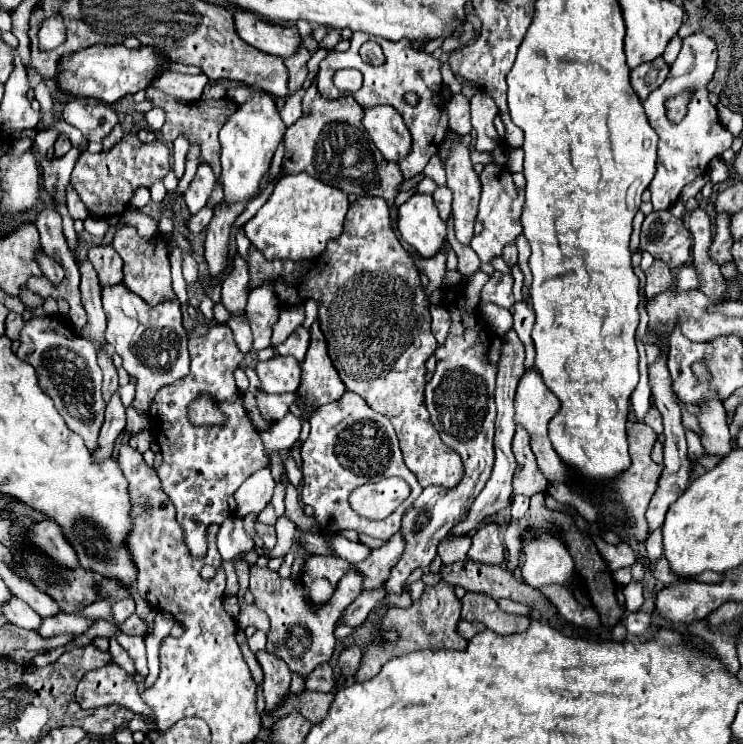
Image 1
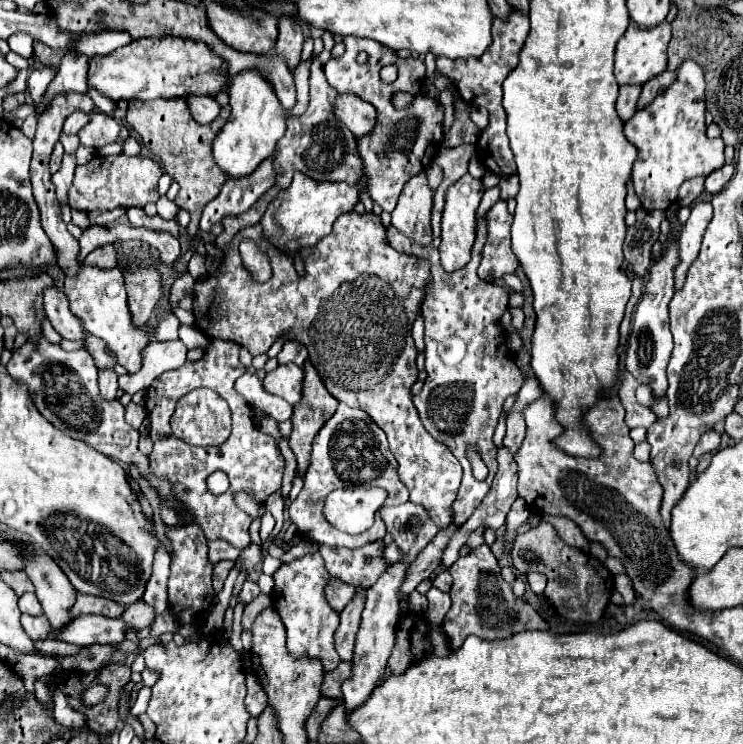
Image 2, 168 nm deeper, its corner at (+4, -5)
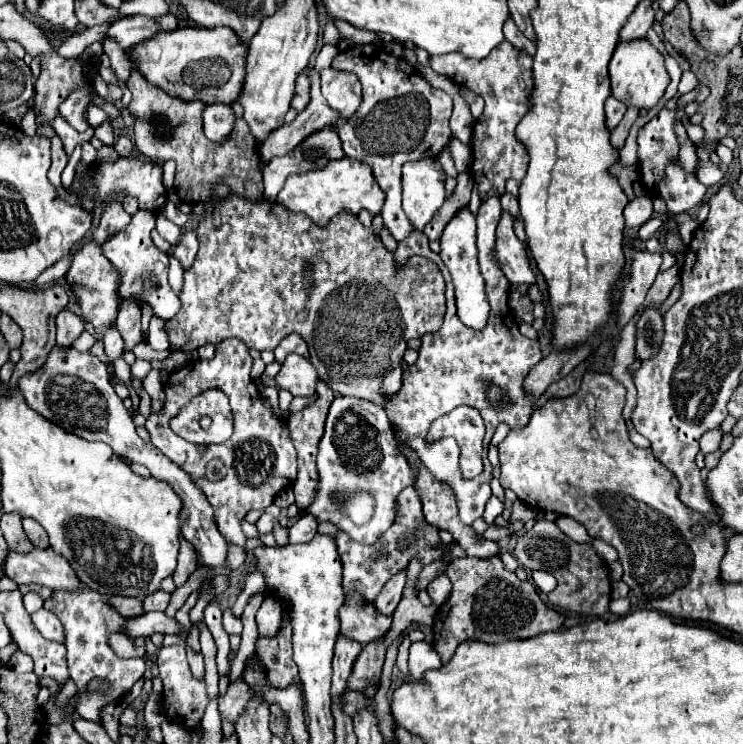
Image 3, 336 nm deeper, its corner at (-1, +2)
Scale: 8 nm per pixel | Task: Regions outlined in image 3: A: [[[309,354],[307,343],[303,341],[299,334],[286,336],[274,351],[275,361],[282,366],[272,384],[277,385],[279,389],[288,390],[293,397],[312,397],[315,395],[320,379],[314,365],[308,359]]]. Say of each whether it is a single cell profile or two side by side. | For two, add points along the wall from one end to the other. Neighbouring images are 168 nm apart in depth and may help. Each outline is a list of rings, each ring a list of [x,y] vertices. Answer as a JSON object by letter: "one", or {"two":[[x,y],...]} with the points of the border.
{"A":{"two":[[307,359],[298,353],[292,352],[284,358],[282,365]]}}

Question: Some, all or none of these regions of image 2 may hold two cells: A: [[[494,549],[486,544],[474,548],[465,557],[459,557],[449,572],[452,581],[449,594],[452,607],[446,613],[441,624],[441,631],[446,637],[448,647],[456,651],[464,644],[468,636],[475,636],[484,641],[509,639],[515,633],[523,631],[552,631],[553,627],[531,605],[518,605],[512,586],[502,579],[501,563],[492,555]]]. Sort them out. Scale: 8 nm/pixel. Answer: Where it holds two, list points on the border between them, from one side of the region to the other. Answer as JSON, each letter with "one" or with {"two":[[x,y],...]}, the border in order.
{"A":"one"}

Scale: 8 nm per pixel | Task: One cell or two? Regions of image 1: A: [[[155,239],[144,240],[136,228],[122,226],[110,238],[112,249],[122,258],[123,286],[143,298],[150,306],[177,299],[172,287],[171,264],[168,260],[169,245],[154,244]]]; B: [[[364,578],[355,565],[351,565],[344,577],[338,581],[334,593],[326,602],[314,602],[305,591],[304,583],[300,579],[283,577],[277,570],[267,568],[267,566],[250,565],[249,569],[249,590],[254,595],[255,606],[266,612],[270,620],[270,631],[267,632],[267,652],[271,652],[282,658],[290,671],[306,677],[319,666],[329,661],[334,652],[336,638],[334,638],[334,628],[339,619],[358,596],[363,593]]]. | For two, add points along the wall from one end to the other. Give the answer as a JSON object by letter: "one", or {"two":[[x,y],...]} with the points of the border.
{"A":"one","B":"one"}

